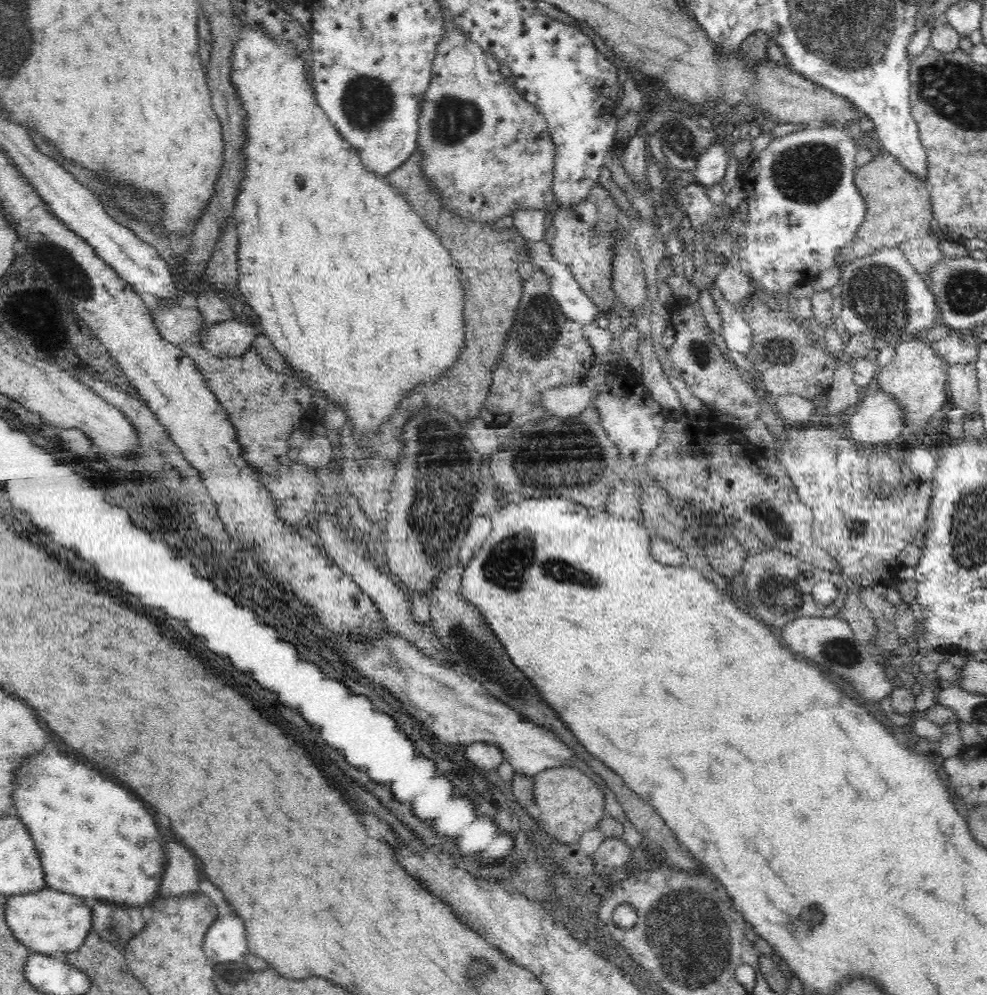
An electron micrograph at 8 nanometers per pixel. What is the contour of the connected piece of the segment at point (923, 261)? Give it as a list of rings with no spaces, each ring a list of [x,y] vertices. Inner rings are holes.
[[[937,235],[908,239],[903,242],[902,249],[909,263],[923,279],[927,279],[930,268],[943,256],[938,247]]]

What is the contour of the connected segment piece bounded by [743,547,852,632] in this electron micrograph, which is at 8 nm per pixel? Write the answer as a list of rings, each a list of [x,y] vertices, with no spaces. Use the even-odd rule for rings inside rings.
[[[768,548],[760,554],[748,554],[746,564],[743,568],[744,586],[746,587],[746,601],[750,608],[754,610],[758,620],[774,629],[780,630],[786,623],[792,622],[800,617],[828,617],[839,616],[841,606],[846,602],[852,586],[839,574],[813,567],[806,562],[802,562],[794,556],[787,555],[786,552],[775,548]],[[800,572],[812,572],[812,578],[803,578]],[[831,581],[838,588],[838,597],[834,599],[833,608],[824,609],[816,606],[812,595],[812,590],[818,582]]]

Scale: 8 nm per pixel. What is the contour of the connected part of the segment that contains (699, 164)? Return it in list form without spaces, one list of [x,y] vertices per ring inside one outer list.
[[[718,137],[714,145],[696,158],[695,167],[692,170],[700,185],[708,188],[724,181],[728,167],[728,154],[724,146],[724,141]]]

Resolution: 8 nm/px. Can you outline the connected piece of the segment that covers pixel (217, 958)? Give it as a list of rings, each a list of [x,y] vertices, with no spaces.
[[[234,915],[218,916],[206,931],[203,951],[214,963],[240,961],[246,954],[246,927]]]

